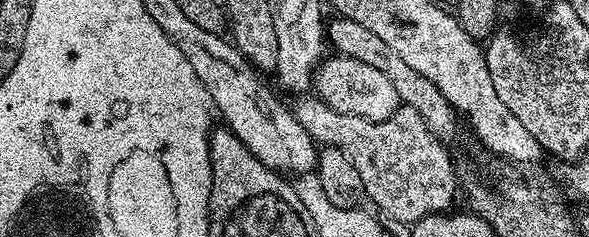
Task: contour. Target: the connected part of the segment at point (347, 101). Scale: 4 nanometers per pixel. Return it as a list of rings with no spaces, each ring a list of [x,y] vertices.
[[[327,56],[314,70],[312,86],[318,100],[323,101],[329,109],[340,111],[344,115],[360,115],[360,119],[383,121],[402,105],[400,95],[396,95],[396,87],[392,87],[389,79],[376,71],[376,67],[368,67],[368,63],[360,63],[360,59],[333,56]]]

